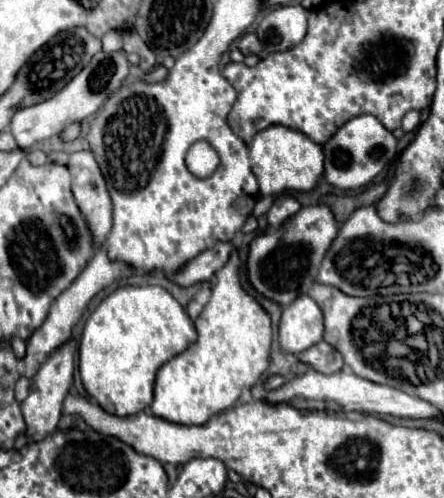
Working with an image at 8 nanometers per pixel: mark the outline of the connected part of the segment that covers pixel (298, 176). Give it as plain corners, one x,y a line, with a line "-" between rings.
272,125
264,131
260,131
256,137
254,137
254,153
252,153
252,145
248,147
250,149
250,167
252,167
252,173
256,175
258,179
258,185
260,185
260,195
276,195
276,193
284,193
284,191
304,191
304,193
310,193
316,189
322,173
324,173
324,153
322,153
322,147
314,141
310,141
304,133
300,131
294,131
290,127
282,127
282,125

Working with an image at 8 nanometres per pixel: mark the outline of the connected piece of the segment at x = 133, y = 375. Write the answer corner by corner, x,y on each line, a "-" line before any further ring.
122,285
84,323
78,345
78,369
83,386
110,415
126,417
140,413
152,403
156,371
194,341
196,329
192,319
166,289
158,285

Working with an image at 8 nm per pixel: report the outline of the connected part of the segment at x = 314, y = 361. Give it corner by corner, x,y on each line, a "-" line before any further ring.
326,341
316,343
316,347
310,347
308,351
304,351
304,355
298,355
298,359
320,373
336,373
344,367
342,355

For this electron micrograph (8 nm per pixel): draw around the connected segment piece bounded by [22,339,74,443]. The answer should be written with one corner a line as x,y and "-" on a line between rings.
70,339
66,345
62,345
50,359
40,367
40,371
32,377
30,395
22,401
22,415
26,423
26,437
28,443
42,441
48,433
54,433
62,415
62,401
72,385
72,373
74,373
74,339

